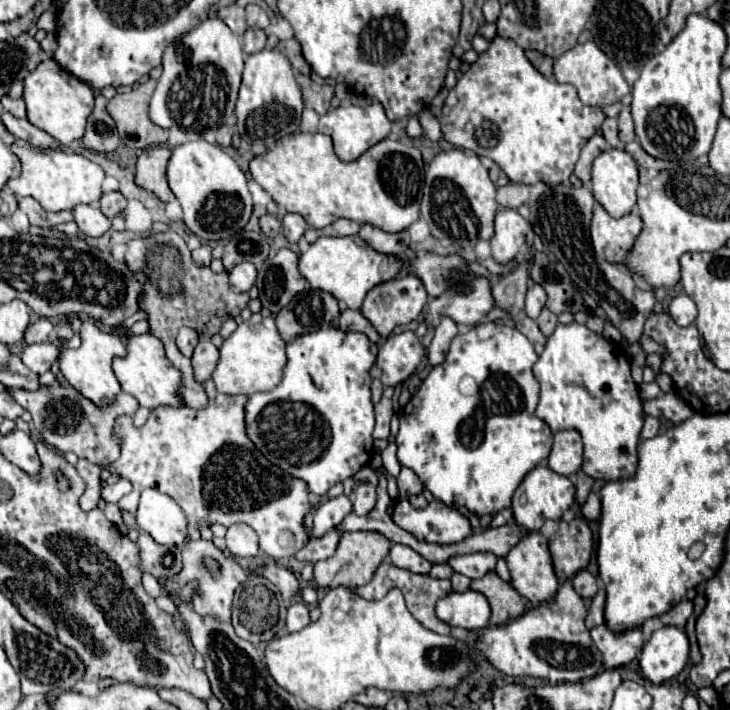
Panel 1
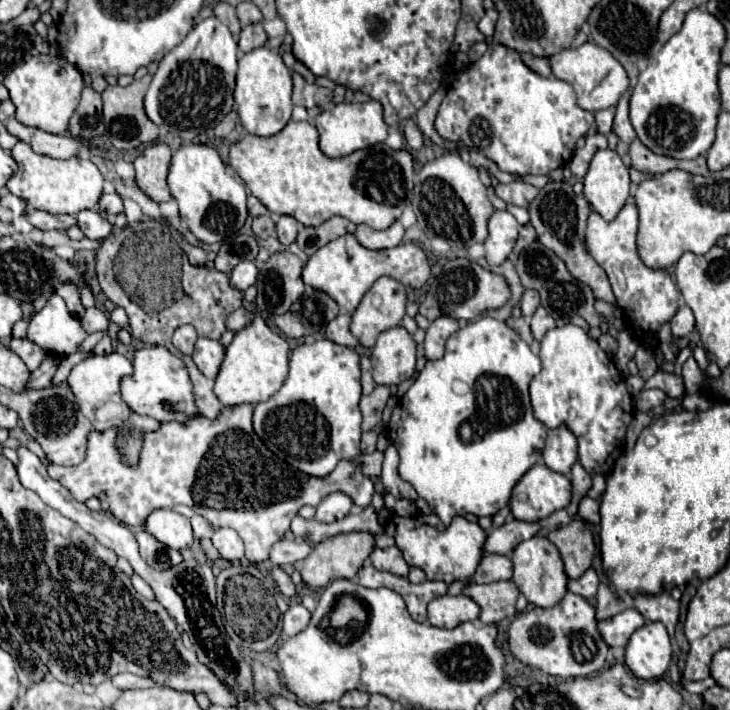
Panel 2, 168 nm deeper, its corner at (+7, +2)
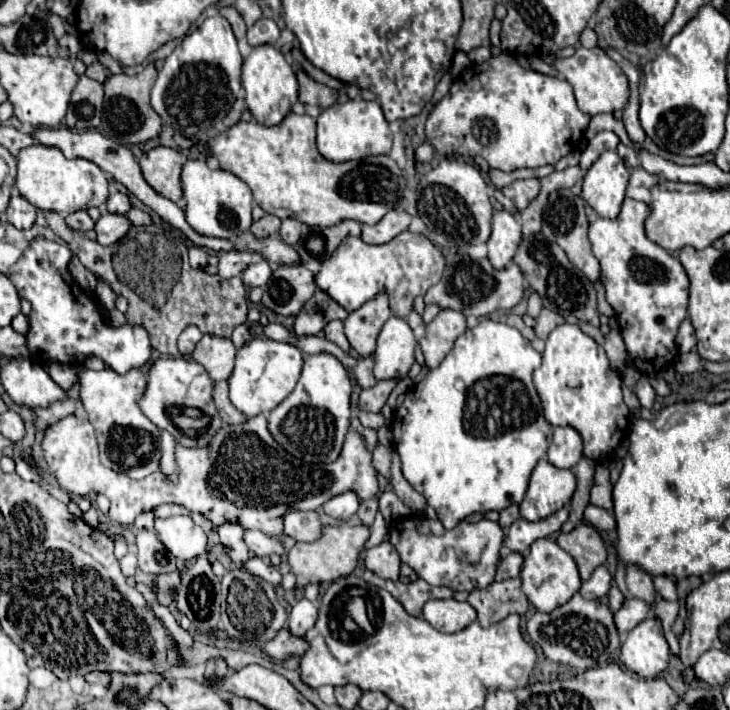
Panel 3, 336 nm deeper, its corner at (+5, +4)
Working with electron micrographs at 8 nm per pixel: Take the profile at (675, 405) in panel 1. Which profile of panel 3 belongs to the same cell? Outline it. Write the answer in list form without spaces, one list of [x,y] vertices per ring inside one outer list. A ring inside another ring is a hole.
[[[640,376],[638,384],[636,384],[636,396],[638,396],[638,400],[640,400],[640,404],[642,404],[644,408],[652,408],[654,398],[656,398],[656,392],[654,392],[654,388],[650,386],[650,382],[648,382],[646,376]]]

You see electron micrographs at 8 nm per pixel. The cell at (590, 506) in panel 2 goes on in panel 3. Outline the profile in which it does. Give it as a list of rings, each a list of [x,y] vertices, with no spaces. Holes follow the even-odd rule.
[[[586,506],[584,510],[584,520],[598,528],[598,530],[614,530],[616,528],[616,520],[614,516],[610,516],[604,508],[596,508],[596,506]]]

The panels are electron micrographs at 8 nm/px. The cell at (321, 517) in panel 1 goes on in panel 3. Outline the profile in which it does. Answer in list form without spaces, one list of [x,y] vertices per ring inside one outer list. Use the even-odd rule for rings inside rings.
[[[346,492],[346,494],[334,496],[322,508],[334,520],[348,520],[350,516],[354,516],[358,512],[358,506],[360,506],[358,496],[354,492]]]

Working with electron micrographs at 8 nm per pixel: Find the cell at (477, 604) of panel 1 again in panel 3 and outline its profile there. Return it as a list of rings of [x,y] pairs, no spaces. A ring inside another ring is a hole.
[[[430,600],[422,608],[422,616],[436,630],[454,634],[464,630],[468,624],[476,620],[476,610],[468,602],[450,600]]]

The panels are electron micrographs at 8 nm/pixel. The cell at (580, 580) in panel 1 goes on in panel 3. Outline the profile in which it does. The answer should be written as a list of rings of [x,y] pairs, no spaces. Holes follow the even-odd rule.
[[[598,566],[594,570],[594,574],[590,576],[590,580],[586,580],[580,588],[580,594],[586,598],[586,600],[598,600],[602,596],[608,594],[612,586],[612,576],[610,572],[604,568],[604,566]]]

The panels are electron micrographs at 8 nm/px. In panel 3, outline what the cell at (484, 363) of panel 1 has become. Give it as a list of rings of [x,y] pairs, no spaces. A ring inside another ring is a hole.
[[[490,318],[480,320],[480,324],[476,328],[468,328],[462,336],[458,336],[452,352],[442,360],[442,364],[434,370],[428,370],[428,374],[424,376],[422,382],[418,382],[414,388],[410,388],[406,392],[406,398],[402,402],[402,406],[396,412],[394,424],[392,424],[392,434],[394,434],[394,448],[400,454],[402,460],[402,474],[404,478],[410,482],[410,486],[414,486],[414,490],[418,490],[428,506],[432,506],[440,518],[440,522],[444,524],[444,528],[452,530],[458,522],[462,522],[466,516],[476,514],[476,512],[490,512],[490,510],[504,510],[512,504],[520,504],[526,488],[528,488],[528,480],[530,480],[530,472],[534,470],[536,462],[546,454],[548,450],[548,438],[552,434],[552,426],[546,422],[544,414],[542,414],[542,404],[538,398],[538,392],[532,384],[532,372],[534,368],[540,366],[540,354],[530,346],[530,342],[512,326],[502,324],[502,322],[494,322]]]

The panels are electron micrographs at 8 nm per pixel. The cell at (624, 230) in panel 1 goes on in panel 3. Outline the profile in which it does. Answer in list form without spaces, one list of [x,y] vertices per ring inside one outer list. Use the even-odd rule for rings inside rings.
[[[624,198],[622,210],[614,220],[598,218],[590,224],[588,238],[592,252],[600,262],[600,282],[606,288],[606,300],[616,310],[620,334],[626,344],[630,362],[646,376],[656,376],[664,366],[672,364],[676,348],[676,332],[688,310],[688,276],[680,260],[648,240],[644,222],[650,206],[632,198]]]

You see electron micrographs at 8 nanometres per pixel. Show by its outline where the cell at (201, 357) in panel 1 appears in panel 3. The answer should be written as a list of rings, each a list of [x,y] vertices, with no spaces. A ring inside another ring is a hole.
[[[206,334],[196,344],[196,350],[192,352],[192,358],[208,370],[208,374],[214,382],[228,380],[232,370],[234,370],[236,346],[232,344],[230,338]]]

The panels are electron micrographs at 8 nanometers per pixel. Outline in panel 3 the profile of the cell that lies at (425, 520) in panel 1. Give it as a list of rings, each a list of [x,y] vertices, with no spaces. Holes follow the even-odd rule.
[[[408,518],[390,528],[390,544],[398,550],[400,560],[408,564],[430,586],[448,586],[454,592],[472,592],[494,582],[500,550],[504,546],[504,530],[498,522],[480,520],[476,524],[460,522],[454,530],[446,530],[430,518]]]

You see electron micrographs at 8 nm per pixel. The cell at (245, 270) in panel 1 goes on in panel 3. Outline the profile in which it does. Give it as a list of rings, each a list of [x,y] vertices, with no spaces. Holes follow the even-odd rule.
[[[266,260],[258,262],[258,264],[250,264],[244,274],[242,274],[242,282],[248,286],[248,288],[254,288],[254,286],[266,286],[268,278],[272,274],[272,268]]]

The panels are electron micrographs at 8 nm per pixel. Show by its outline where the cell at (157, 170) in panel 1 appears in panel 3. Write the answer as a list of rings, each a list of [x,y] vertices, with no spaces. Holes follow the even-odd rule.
[[[166,146],[152,148],[140,158],[140,168],[146,182],[158,194],[170,198],[172,202],[180,202],[184,196],[182,182],[180,182],[182,164],[184,164],[184,158],[180,156],[180,152]]]

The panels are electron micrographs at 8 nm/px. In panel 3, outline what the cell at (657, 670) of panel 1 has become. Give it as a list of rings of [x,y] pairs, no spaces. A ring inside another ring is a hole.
[[[656,616],[642,620],[632,628],[622,644],[620,662],[642,678],[654,678],[666,670],[670,660],[668,642]]]

